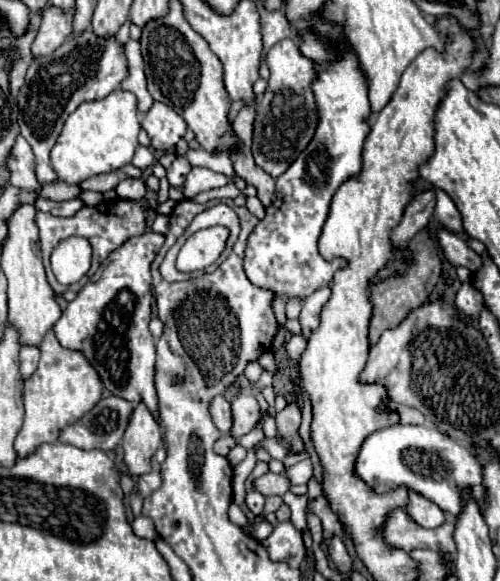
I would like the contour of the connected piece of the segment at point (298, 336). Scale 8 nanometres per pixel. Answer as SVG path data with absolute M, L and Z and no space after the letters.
M295 333L295 335L291 335L289 341L287 341L287 345L285 345L289 357L291 357L293 363L295 363L295 371L297 371L297 373L299 373L299 357L301 357L305 345L307 345L307 339L303 337L303 333Z

